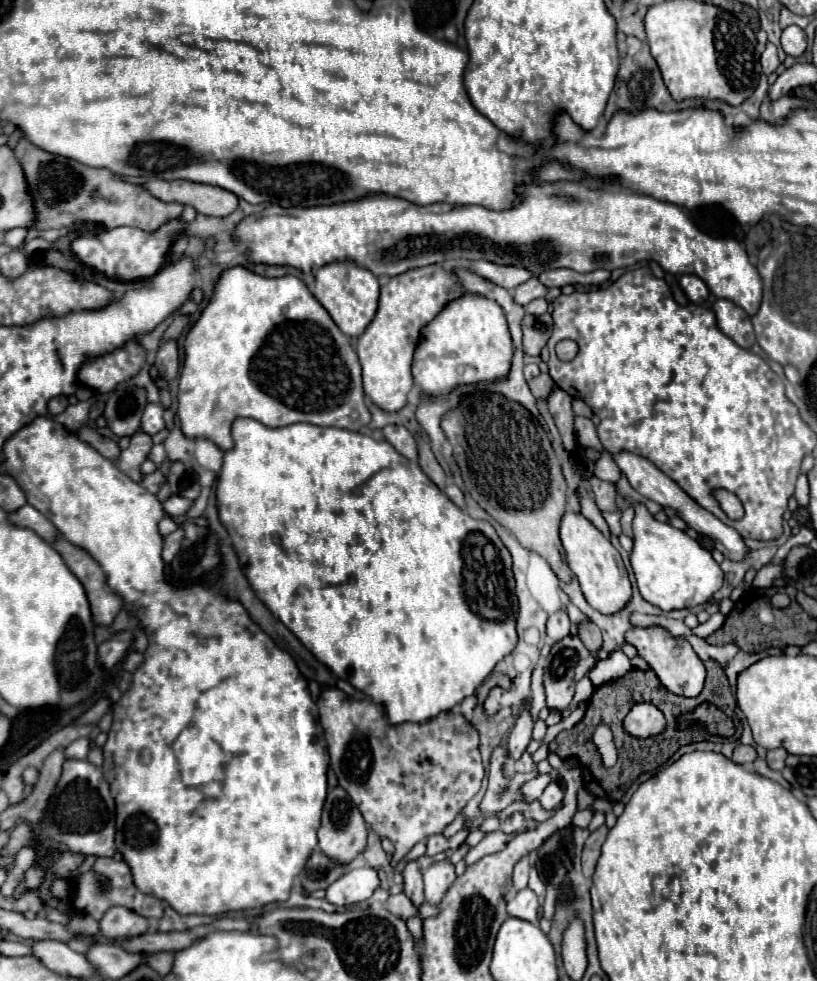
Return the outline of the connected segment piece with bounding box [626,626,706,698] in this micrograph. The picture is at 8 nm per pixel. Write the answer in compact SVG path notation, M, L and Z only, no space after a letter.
M634 628L626 634L626 642L636 646L640 658L644 658L652 670L656 672L656 676L660 678L660 682L678 696L686 696L686 698L694 698L702 692L704 686L704 678L706 678L706 670L702 660L694 654L692 646L682 640L682 638L672 638L668 636L668 632L664 628Z

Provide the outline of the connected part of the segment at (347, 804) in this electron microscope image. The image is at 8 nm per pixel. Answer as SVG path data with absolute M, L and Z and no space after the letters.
M340 786L330 790L322 812L322 824L318 828L318 848L324 852L324 856L328 856L332 862L340 866L350 864L360 852L366 850L366 834L368 834L368 826L360 810L348 798L348 794Z

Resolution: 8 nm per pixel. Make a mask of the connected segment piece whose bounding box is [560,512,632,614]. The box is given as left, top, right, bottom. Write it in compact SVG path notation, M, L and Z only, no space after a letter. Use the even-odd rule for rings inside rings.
M574 512L564 514L560 524L560 538L566 550L568 566L576 574L588 604L602 614L620 612L628 604L628 600L632 600L632 584L624 568L624 562L618 550L610 544L610 540L604 538L582 514L574 514Z

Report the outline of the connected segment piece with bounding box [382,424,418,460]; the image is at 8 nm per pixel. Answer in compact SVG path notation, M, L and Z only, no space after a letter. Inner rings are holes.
M396 424L384 426L382 428L382 436L384 436L386 442L390 442L408 460L416 460L418 458L416 440L414 440L414 436L404 426L396 426Z

